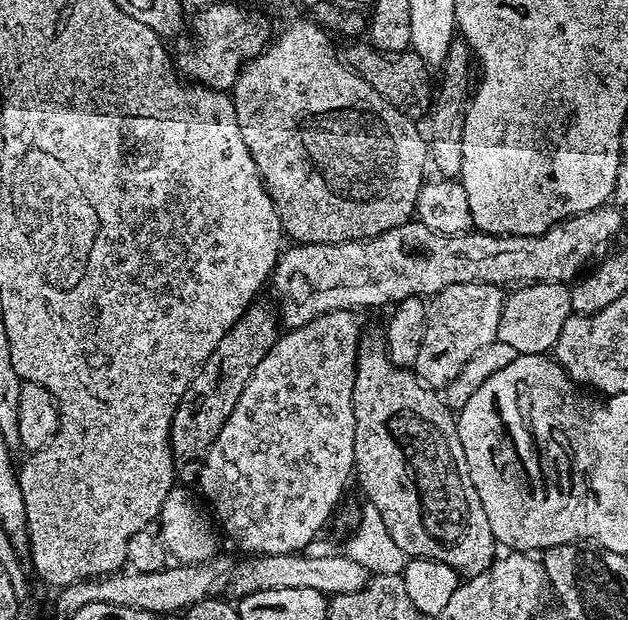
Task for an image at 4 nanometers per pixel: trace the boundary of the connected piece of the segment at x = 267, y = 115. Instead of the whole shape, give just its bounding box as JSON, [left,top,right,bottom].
[232,18,428,244]

